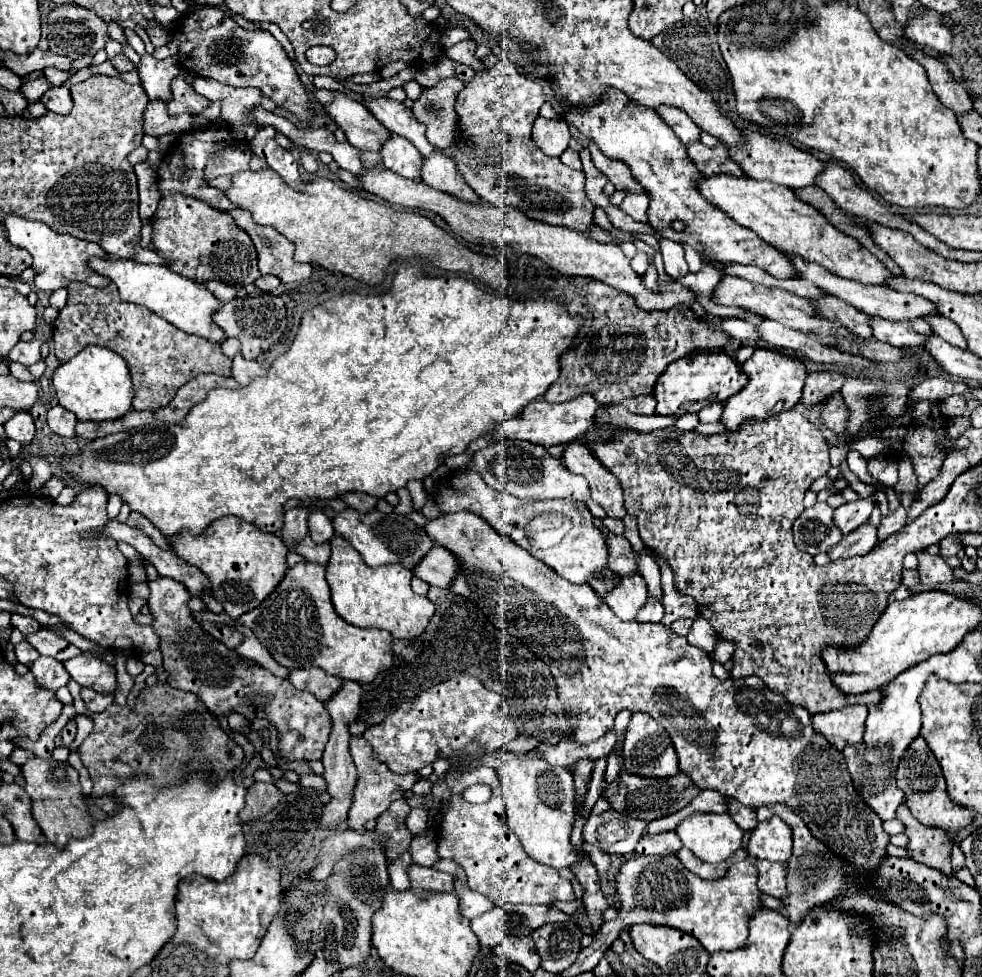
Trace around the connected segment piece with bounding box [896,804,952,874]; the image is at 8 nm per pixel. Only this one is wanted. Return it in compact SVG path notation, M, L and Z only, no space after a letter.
M904 804L896 812L896 818L900 818L906 826L906 834L910 838L908 852L912 860L936 868L942 874L952 874L952 864L950 864L952 844L948 842L944 830L936 830L920 824Z

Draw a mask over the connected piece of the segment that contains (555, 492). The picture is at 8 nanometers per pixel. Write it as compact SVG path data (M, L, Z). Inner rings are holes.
M494 442L484 450L476 452L468 464L482 480L494 490L508 492L520 500L548 500L548 498L570 498L586 502L590 498L590 486L584 476L576 476L564 468L564 464L552 458L546 448L532 442Z

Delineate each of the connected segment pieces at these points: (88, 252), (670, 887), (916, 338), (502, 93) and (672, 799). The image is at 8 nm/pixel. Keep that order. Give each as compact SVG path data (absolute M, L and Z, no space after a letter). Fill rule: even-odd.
M6 216L4 224L6 224L6 232L8 232L10 242L32 254L32 258L34 258L32 268L36 270L34 284L36 284L38 290L52 292L52 290L58 290L58 288L66 288L74 280L86 282L86 284L96 286L96 288L106 288L110 284L108 278L96 274L88 266L90 256L108 258L108 254L100 246L96 246L94 242L86 242L86 240L80 240L80 238L74 238L74 236L68 236L68 234L56 234L44 222L32 222L32 220L26 220L26 218L20 218L20 216Z
M676 856L628 858L622 870L616 874L616 892L620 898L618 920L626 920L626 926L636 922L652 922L680 928L682 932L698 938L710 954L718 950L736 950L742 948L748 938L748 922L758 910L764 908L760 898L762 892L758 890L756 880L758 870L752 860L738 862L728 870L728 876L708 882L688 872Z
M870 318L874 338L898 348L924 348L932 336L930 324L924 322L888 322L884 318Z
M508 58L498 60L490 70L478 72L456 98L460 142L444 148L442 154L456 164L456 170L484 202L514 206L532 220L566 226L586 234L594 220L594 204L584 190L584 172L564 166L560 158L546 156L532 142L534 120L548 100L546 90L542 80L520 74ZM492 146L504 148L500 166L484 162Z
M620 772L618 778L620 780L616 780L614 784L604 782L602 796L608 798L610 804L616 806L616 810L628 810L628 814L632 814L632 818L644 818L646 822L678 812L680 808L690 804L700 792L700 788L696 788L696 784L688 778L686 772L678 772L672 778L646 778L646 776Z

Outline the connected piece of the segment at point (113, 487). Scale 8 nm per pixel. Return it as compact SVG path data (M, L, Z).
M406 266L402 268L388 294L340 294L332 300L314 306L302 316L300 330L296 334L296 340L292 342L290 350L284 356L278 356L266 378L254 378L248 386L240 390L228 390L228 388L216 388L208 392L208 398L200 404L196 404L188 416L178 424L148 424L142 428L130 430L130 432L118 432L108 434L104 438L96 438L86 442L72 458L62 458L60 466L78 482L90 484L90 486L102 486L108 494L118 494L132 512L142 514L148 518L166 538L176 536L180 532L190 532L194 536L202 534L212 522L216 522L222 516L238 516L246 522L254 524L262 532L280 532L282 528L282 516L284 516L284 504L290 498L298 500L314 500L314 498L340 498L346 492L364 492L376 498L384 498L388 492L396 492L398 488L406 486L408 480L424 480L430 476L448 456L462 454L468 444L488 432L496 426L496 422L504 422L508 418L514 418L520 414L520 410L532 402L534 398L540 398L548 386L558 378L560 374L560 354L568 350L576 338L578 328L582 326L582 318L572 318L566 308L558 302L536 298L528 302L510 300L510 298L498 298L494 294L482 292L472 280L466 278L450 278L450 276L420 276L420 268Z

